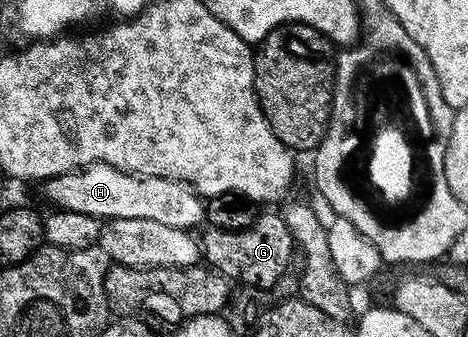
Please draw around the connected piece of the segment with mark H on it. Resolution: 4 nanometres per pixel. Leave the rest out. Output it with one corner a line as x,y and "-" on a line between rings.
86,165
82,169
73,169
57,177
49,177
46,182
48,197
56,209
82,211
82,215
94,215
101,219
154,219
154,223
166,223
166,227
178,227
195,230
199,221
206,217
206,205
199,193
184,181
175,181
169,177
137,177
134,173
123,173
112,165

